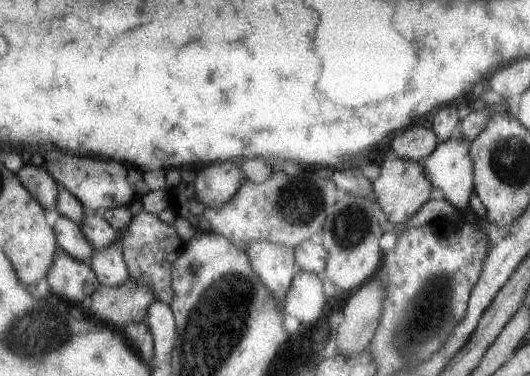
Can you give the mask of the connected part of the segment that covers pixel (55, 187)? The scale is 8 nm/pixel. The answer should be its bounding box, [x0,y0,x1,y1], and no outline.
[17,165,61,217]

